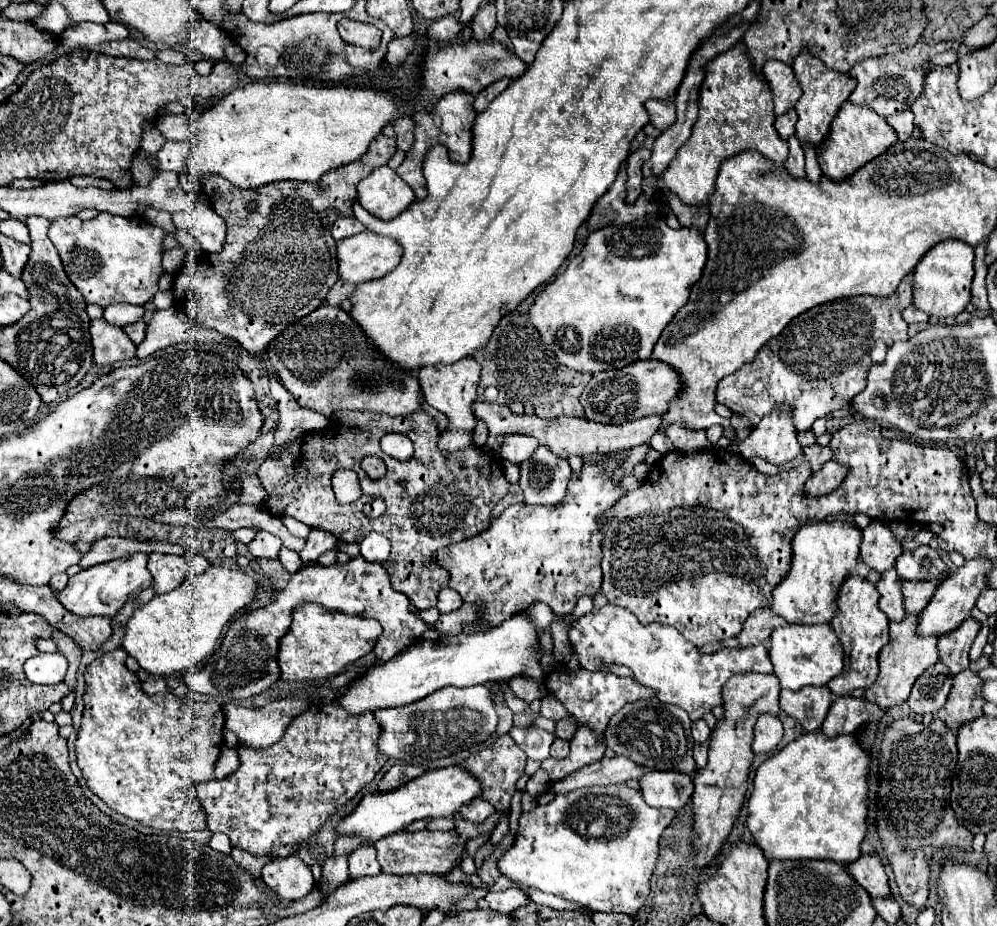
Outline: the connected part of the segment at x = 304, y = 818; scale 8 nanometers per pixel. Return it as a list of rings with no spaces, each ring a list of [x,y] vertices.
[[[315,704],[299,714],[287,728],[281,742],[265,750],[239,748],[241,766],[223,780],[211,780],[197,786],[199,802],[207,814],[207,828],[229,836],[231,846],[257,856],[291,856],[297,846],[317,832],[335,808],[349,802],[359,790],[369,786],[375,774],[387,762],[377,748],[379,726],[371,712],[349,716],[337,704]]]

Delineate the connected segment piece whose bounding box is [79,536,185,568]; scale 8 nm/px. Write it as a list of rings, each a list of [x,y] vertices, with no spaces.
[[[107,536],[91,542],[89,552],[81,556],[79,566],[89,568],[101,562],[109,562],[115,558],[123,558],[135,552],[161,552],[161,554],[185,554],[185,548],[179,544],[171,542],[137,542],[131,538],[121,538],[121,536]]]

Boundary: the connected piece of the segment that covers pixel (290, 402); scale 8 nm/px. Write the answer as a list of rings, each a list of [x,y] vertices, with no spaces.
[[[269,376],[271,382],[271,396],[277,400],[277,408],[279,408],[279,430],[275,432],[275,448],[279,448],[285,440],[293,440],[295,436],[299,436],[299,432],[305,430],[321,430],[327,428],[327,418],[323,418],[317,412],[305,410],[297,404],[297,400],[289,394],[287,388],[283,388],[281,380],[277,380],[277,376]]]

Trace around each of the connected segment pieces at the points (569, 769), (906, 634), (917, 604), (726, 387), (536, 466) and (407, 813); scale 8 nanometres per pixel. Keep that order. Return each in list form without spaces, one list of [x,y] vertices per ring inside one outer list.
[[[577,726],[575,736],[571,738],[571,752],[567,758],[563,760],[555,760],[555,758],[547,758],[541,762],[541,768],[545,768],[551,776],[553,782],[573,774],[575,770],[579,770],[585,764],[593,764],[597,760],[603,758],[605,752],[605,740],[601,734],[589,730],[587,726]]]
[[[905,616],[901,622],[889,622],[889,642],[879,652],[879,676],[873,686],[865,690],[865,700],[877,702],[881,710],[893,708],[897,704],[903,704],[909,698],[913,682],[931,666],[937,662],[937,638],[917,638],[915,636],[917,616]]]
[[[935,580],[903,582],[905,614],[919,614],[919,612],[929,604],[935,588],[937,588],[937,582],[935,582]]]
[[[907,274],[901,280],[897,292],[887,298],[853,296],[853,298],[821,304],[807,310],[805,314],[799,314],[787,324],[787,328],[777,338],[773,338],[771,342],[767,342],[767,346],[759,350],[753,362],[741,366],[737,372],[733,372],[731,376],[725,376],[719,382],[717,402],[727,406],[735,414],[747,416],[753,426],[757,426],[761,418],[773,412],[775,408],[789,406],[795,414],[793,424],[797,430],[811,430],[811,424],[815,418],[847,408],[851,404],[851,398],[865,388],[865,372],[869,370],[869,364],[871,364],[869,352],[875,346],[875,340],[883,340],[885,344],[891,346],[907,338],[907,322],[901,318],[901,312],[913,302],[911,280],[913,280],[913,274]]]
[[[539,446],[529,460],[521,462],[519,486],[525,494],[525,504],[529,506],[561,504],[567,494],[569,478],[571,478],[569,462],[551,454],[545,446]]]
[[[449,766],[439,770],[429,770],[419,778],[413,778],[411,782],[389,790],[389,792],[369,792],[363,796],[363,800],[355,806],[355,810],[341,818],[335,826],[337,836],[357,836],[363,844],[375,844],[377,840],[395,834],[399,830],[405,830],[409,822],[421,820],[421,818],[451,818],[459,808],[473,800],[475,796],[481,796],[481,784],[463,768]]]

